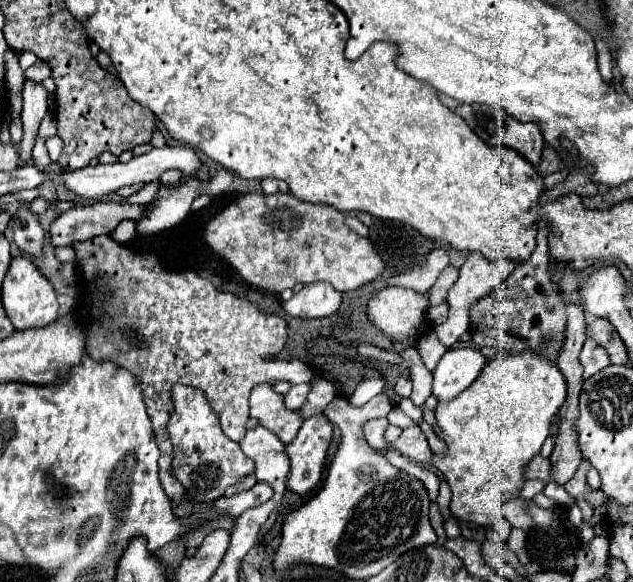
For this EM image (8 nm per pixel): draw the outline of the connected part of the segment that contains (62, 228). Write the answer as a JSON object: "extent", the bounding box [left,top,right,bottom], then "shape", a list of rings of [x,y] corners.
{"extent":[51,202,143,246],"shape":[[[97,202],[89,206],[73,206],[65,214],[59,216],[59,220],[51,226],[51,244],[53,246],[73,246],[77,242],[111,234],[115,226],[129,218],[137,220],[141,218],[143,206],[131,206],[131,204],[117,204],[117,202]]]}

